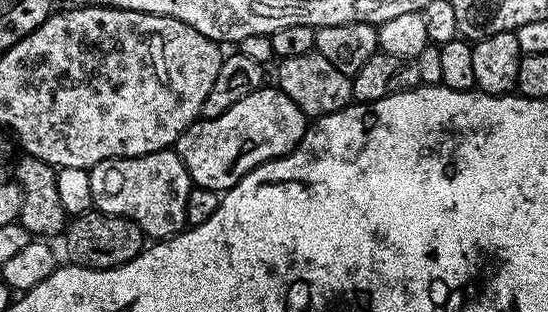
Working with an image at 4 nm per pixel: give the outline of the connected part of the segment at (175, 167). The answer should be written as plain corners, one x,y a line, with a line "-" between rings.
177,150
153,151
127,159
102,159
89,168
89,173
94,207
109,215
131,219
151,240
169,239
187,226
186,206
192,184

